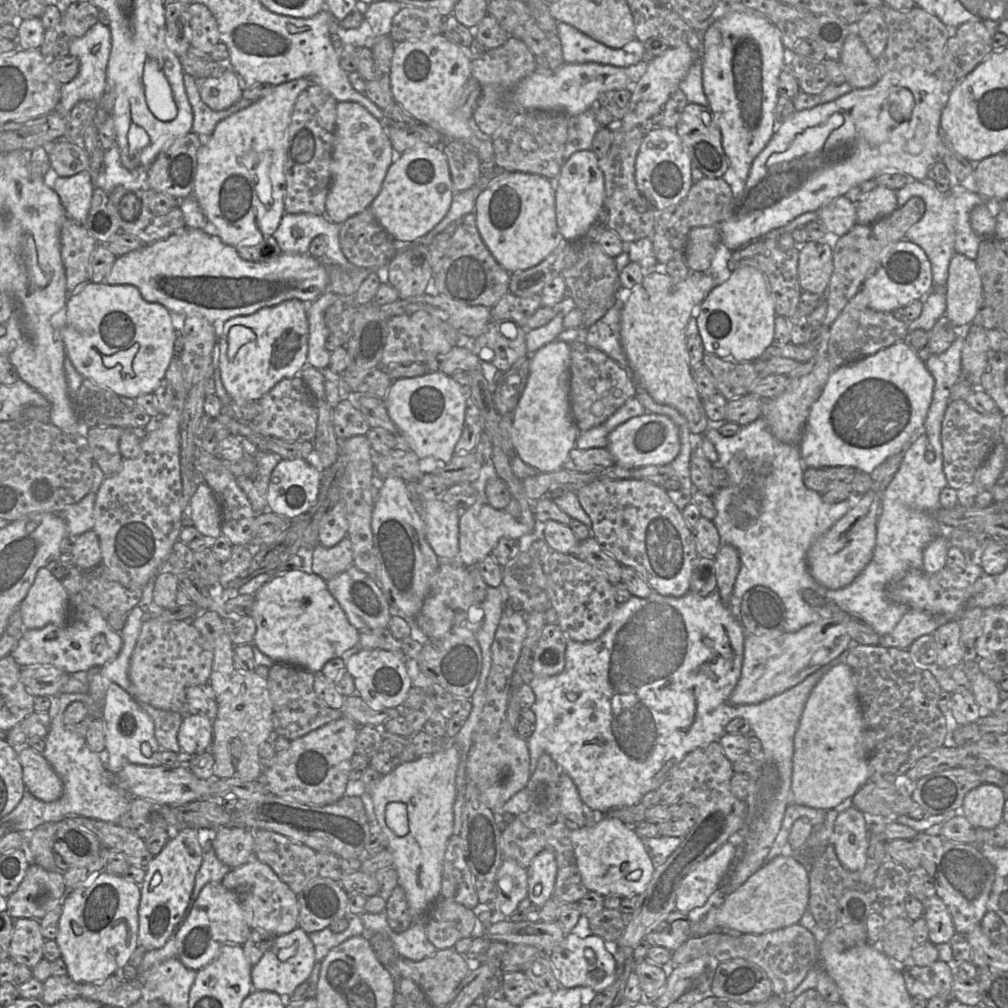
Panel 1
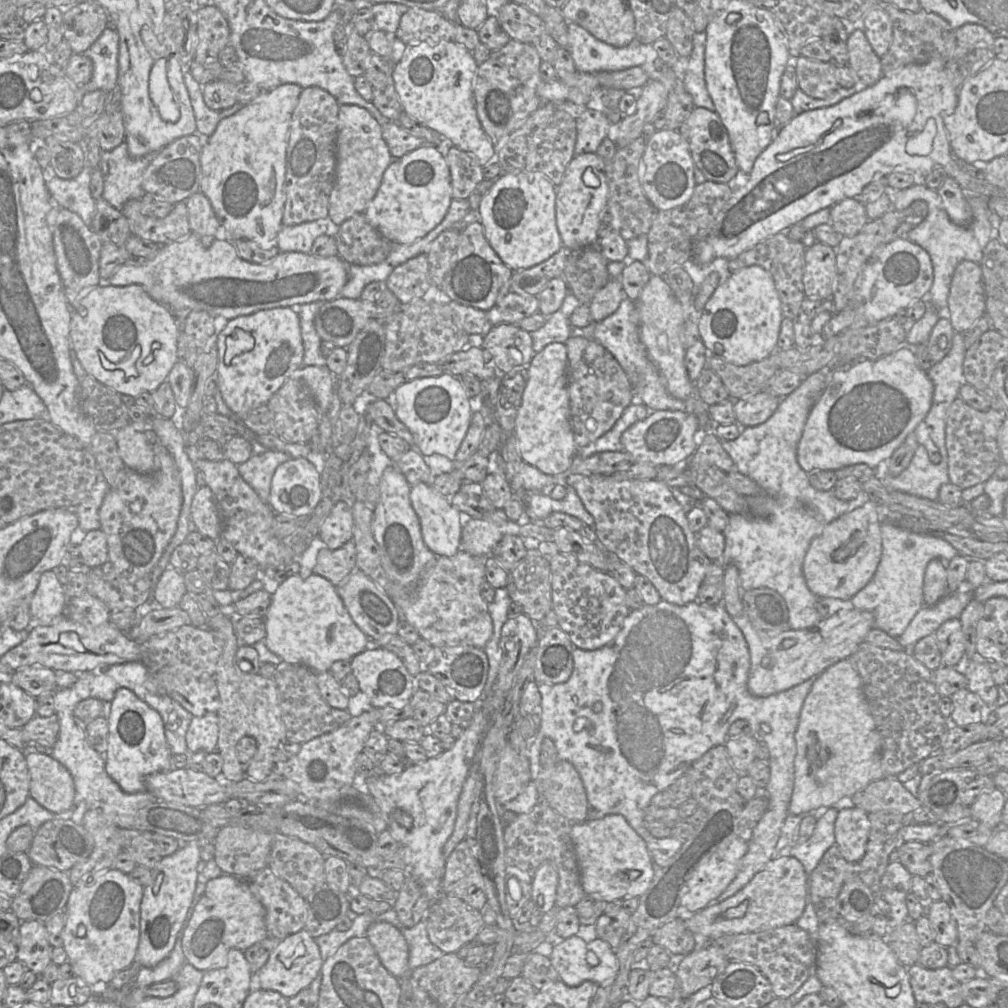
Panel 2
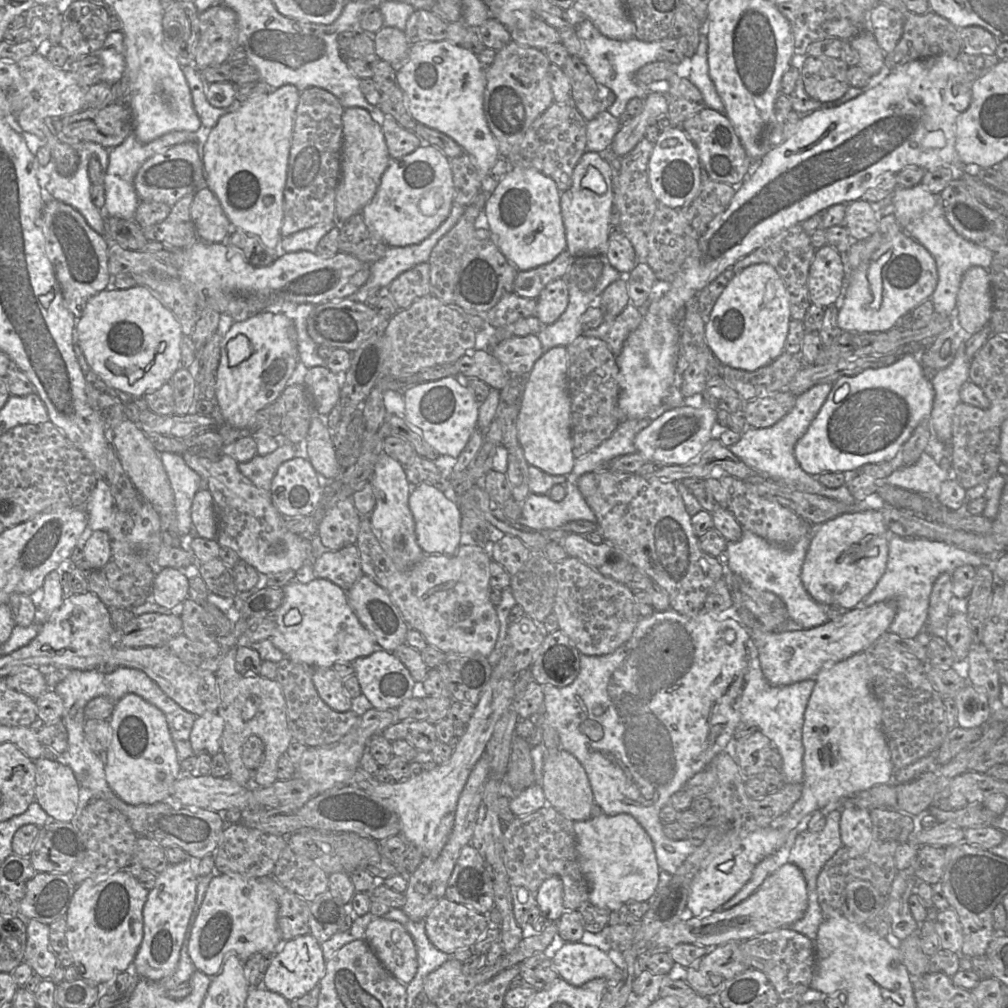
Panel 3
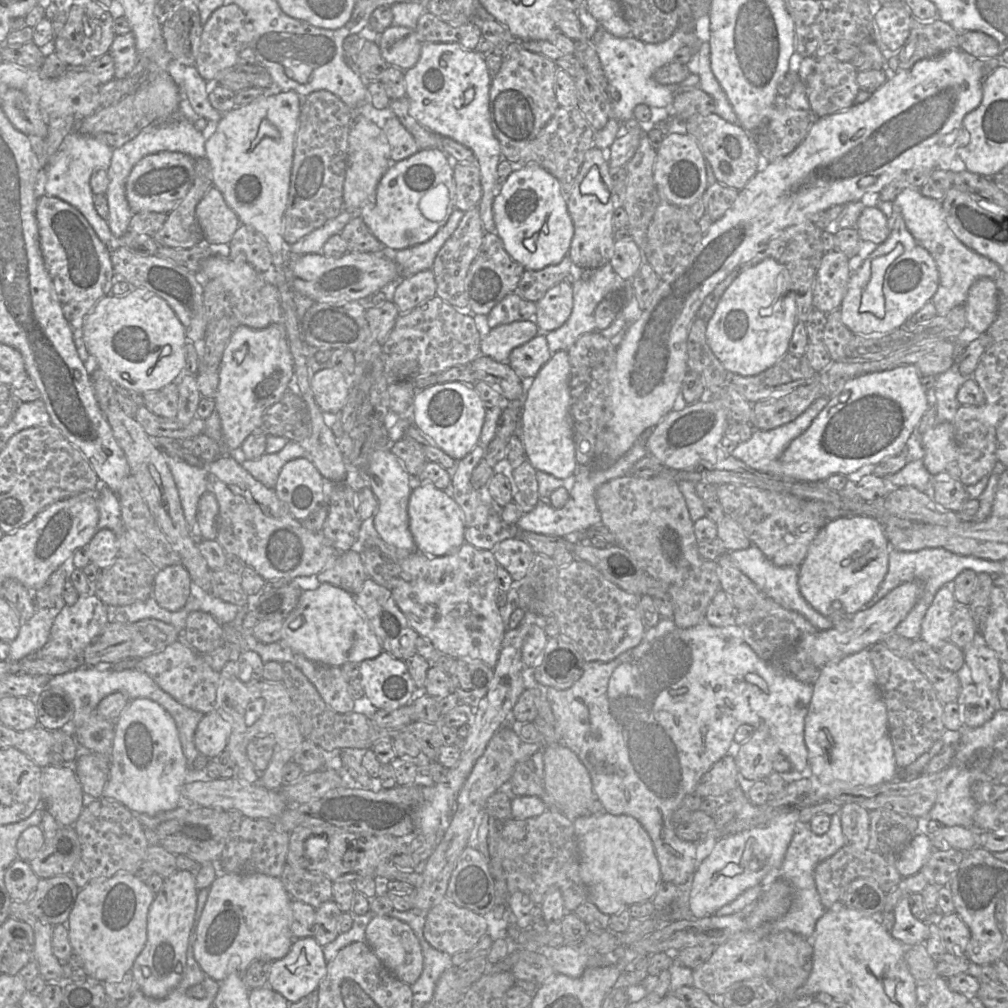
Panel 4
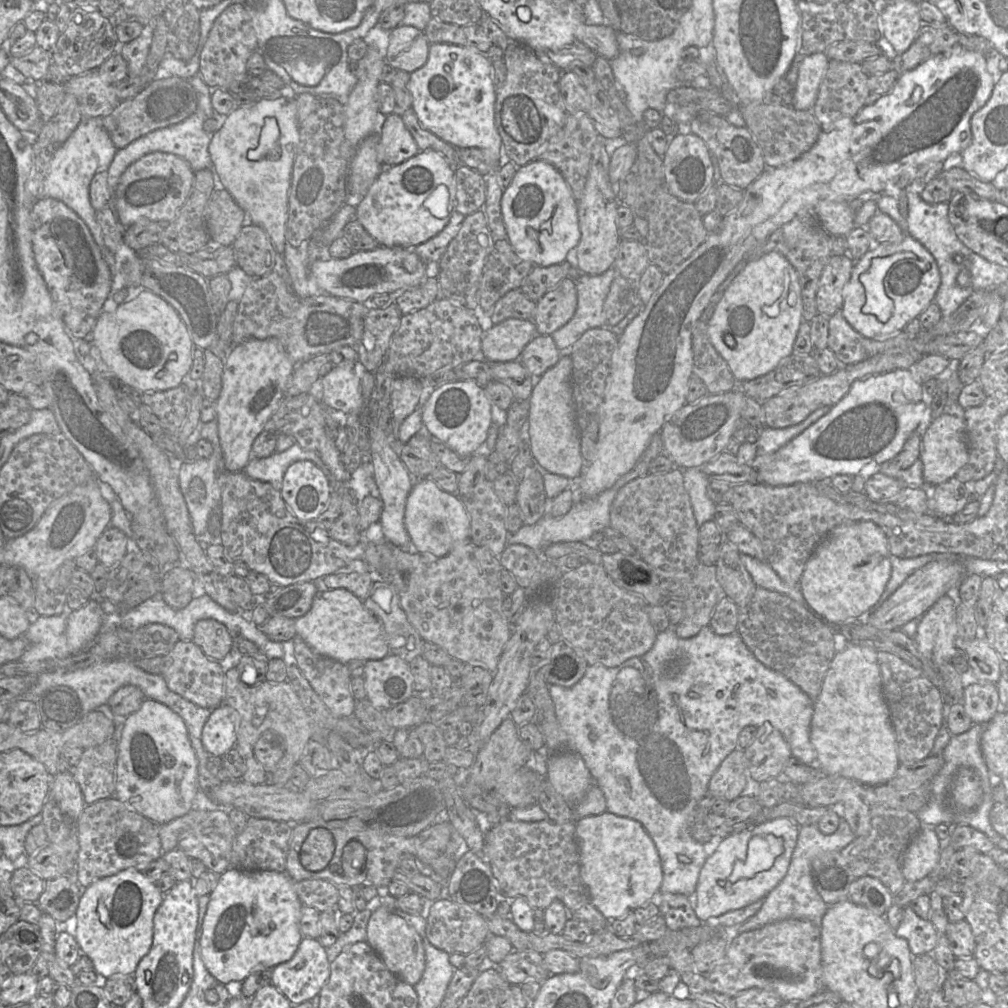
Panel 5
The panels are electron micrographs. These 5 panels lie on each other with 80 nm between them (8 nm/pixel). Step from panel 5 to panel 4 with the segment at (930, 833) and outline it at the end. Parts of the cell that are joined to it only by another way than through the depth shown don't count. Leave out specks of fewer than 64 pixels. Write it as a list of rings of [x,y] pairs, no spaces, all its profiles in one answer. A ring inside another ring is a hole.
[[[927,834],[915,835],[897,860],[897,870],[904,878],[916,874],[926,864],[932,850]]]

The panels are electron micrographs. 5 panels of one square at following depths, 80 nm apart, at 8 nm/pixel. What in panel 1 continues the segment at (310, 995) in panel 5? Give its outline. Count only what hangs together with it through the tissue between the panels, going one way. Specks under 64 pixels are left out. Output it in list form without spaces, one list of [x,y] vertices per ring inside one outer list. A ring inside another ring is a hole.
[[[300,927],[287,934],[276,936],[273,946],[251,968],[253,989],[271,991],[281,997],[289,997],[297,986],[309,978],[315,962],[314,945],[308,934]]]

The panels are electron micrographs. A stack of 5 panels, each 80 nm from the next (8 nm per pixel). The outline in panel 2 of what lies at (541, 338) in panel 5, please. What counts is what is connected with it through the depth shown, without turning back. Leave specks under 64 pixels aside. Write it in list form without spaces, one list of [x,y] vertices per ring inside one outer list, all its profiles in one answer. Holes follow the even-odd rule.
[[[517,324],[493,325],[484,336],[482,350],[485,361],[493,360],[504,373],[512,369],[528,369],[536,354],[530,333]]]

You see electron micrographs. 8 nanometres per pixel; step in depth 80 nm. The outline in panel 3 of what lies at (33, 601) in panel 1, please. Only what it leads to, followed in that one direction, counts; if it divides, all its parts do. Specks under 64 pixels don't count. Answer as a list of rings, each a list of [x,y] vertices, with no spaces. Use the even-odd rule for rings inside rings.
[[[57,570],[50,572],[44,580],[41,591],[34,596],[36,607],[35,621],[42,625],[64,600],[63,589],[60,583],[60,573]]]

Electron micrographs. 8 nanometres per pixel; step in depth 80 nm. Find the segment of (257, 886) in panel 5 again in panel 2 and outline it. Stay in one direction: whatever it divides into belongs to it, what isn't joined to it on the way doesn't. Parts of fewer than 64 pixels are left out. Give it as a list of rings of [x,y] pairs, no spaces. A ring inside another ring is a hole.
[[[221,875],[209,880],[183,934],[182,948],[187,962],[202,972],[225,967],[230,949],[236,948],[244,951],[269,936],[265,915],[264,906],[252,893],[247,880],[232,875]]]

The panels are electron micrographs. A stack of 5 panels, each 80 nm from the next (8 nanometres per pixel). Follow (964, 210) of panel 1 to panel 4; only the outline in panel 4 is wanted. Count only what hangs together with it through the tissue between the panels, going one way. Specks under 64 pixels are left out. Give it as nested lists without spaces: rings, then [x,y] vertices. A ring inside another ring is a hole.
[[[907,187],[895,198],[894,202],[879,200],[877,208],[888,220],[893,214],[893,203],[902,213],[905,225],[914,239],[922,245],[933,257],[939,272],[939,285],[931,302],[937,309],[938,315],[947,314],[952,308],[964,304],[971,285],[981,277],[995,280],[1001,271],[1000,266],[966,247],[948,226],[942,201],[928,198],[921,194],[919,188]]]

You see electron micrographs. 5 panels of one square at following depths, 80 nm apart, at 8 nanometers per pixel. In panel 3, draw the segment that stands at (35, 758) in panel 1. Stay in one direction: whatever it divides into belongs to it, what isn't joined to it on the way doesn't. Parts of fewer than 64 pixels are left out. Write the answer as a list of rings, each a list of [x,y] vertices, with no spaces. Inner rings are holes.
[[[43,757],[35,763],[35,801],[54,820],[74,820],[80,785],[72,769]]]

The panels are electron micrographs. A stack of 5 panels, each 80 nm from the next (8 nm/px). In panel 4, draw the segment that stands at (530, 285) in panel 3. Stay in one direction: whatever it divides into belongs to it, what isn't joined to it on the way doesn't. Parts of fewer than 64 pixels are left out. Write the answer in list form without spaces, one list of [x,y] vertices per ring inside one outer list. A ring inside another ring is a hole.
[[[568,253],[556,265],[549,265],[540,270],[525,270],[515,293],[524,299],[537,302],[548,289],[567,279],[567,276],[571,274],[572,263]]]

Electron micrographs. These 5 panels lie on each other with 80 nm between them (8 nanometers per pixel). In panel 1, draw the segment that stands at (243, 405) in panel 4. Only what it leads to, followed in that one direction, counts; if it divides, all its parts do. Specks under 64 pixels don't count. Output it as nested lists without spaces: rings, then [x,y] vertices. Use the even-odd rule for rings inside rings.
[[[297,299],[227,320],[217,344],[221,380],[231,399],[258,401],[280,380],[294,377],[306,363],[308,337],[304,303]]]

